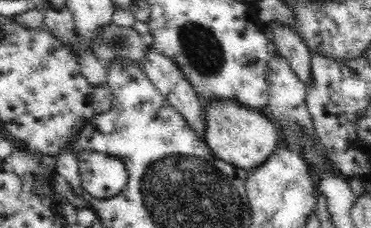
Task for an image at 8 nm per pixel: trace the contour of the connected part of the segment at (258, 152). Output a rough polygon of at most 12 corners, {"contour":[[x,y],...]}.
{"contour":[[236,101],[205,105],[214,156],[252,171],[278,147],[262,111]]}

